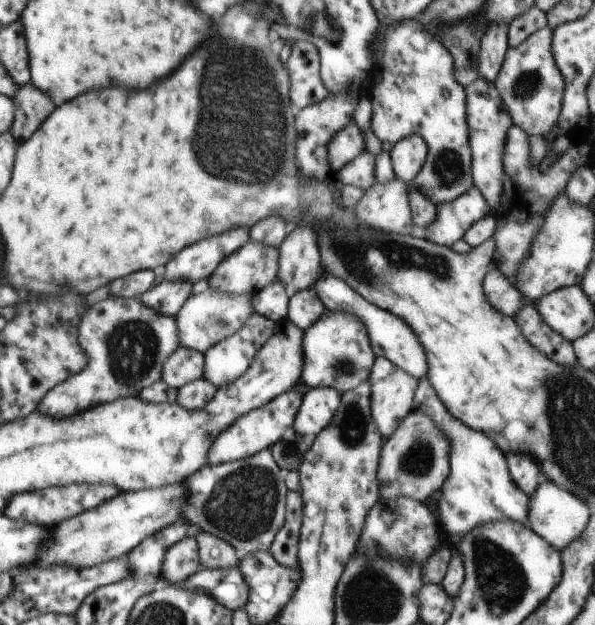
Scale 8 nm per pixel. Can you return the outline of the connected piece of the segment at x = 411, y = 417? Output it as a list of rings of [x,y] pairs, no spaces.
[[[413,410],[381,446],[377,468],[377,479],[381,487],[379,491],[381,496],[388,500],[410,497],[418,502],[424,502],[431,494],[441,490],[449,470],[449,440],[429,416]]]

